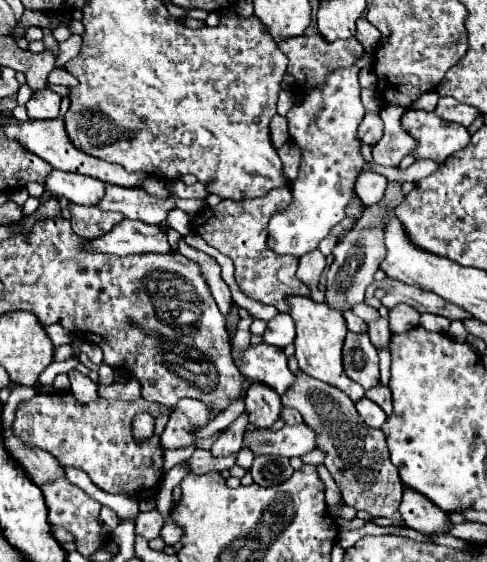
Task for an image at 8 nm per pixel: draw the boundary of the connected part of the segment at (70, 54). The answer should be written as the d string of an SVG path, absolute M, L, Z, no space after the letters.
M77 34L69 36L65 42L59 42L59 52L55 58L57 66L65 66L71 58L75 58L79 54L79 50L81 50L81 36L77 36Z

